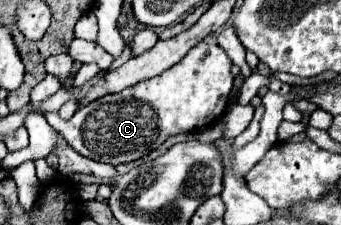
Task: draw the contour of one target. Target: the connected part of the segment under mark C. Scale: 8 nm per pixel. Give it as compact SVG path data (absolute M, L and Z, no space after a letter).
M195 44L175 66L119 94L107 94L79 112L65 126L65 140L83 156L111 166L127 164L157 150L169 136L197 132L225 114L233 88L233 62L219 44Z

